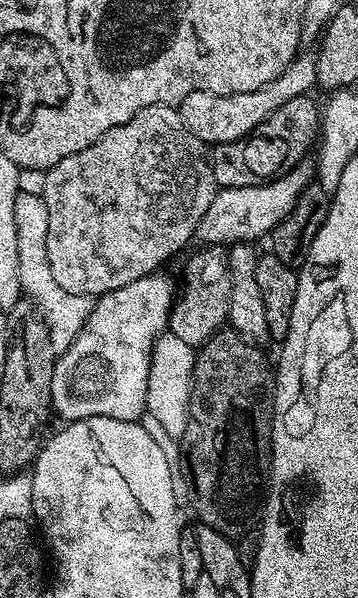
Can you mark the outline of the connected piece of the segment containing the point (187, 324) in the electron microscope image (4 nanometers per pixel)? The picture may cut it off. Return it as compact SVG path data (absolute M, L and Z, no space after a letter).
M206 245L202 254L197 254L185 266L185 283L180 283L179 297L169 314L168 333L179 336L183 344L200 348L210 336L226 325L231 300L231 276L229 259L222 247Z

